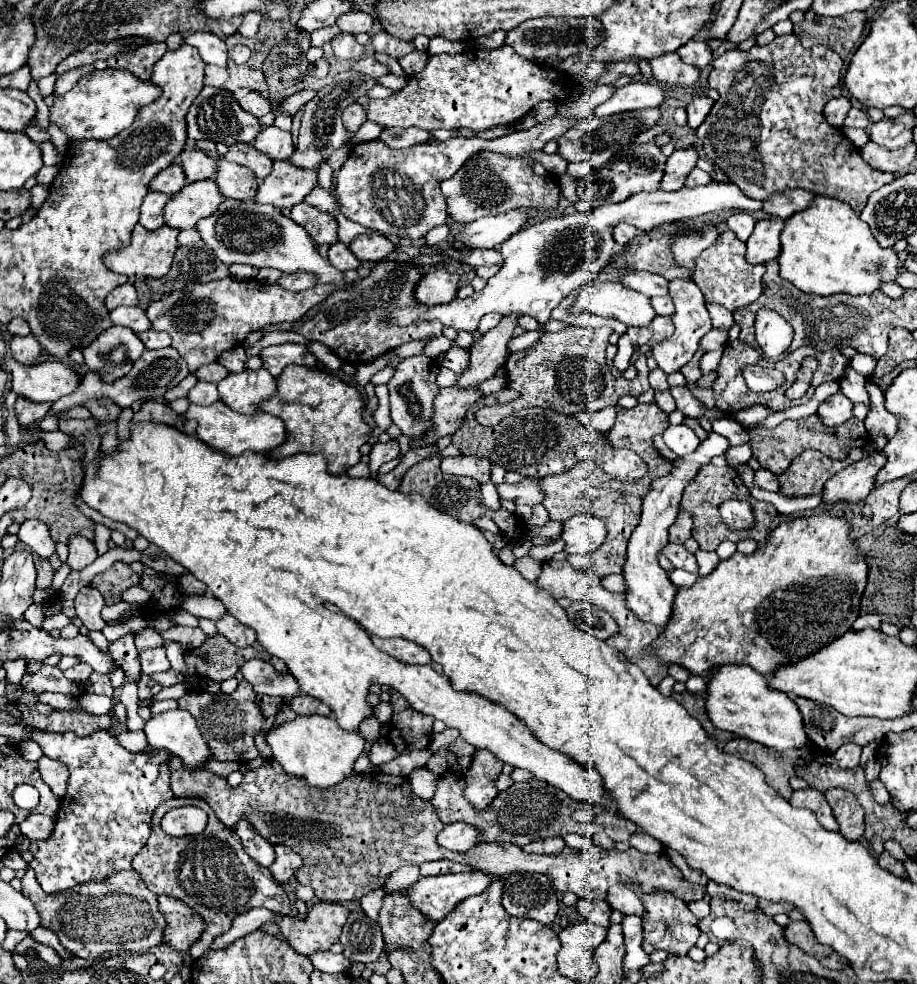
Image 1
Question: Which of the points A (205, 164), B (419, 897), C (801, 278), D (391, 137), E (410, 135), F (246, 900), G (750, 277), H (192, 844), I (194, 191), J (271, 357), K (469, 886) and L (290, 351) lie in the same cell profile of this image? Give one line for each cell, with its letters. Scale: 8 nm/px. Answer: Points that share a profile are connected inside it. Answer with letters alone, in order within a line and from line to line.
A
B K
C
D E
F H
G
I
J L

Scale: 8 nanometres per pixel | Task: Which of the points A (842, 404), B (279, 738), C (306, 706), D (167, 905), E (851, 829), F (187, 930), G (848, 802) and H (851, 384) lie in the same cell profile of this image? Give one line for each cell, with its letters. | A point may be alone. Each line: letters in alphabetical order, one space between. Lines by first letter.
A
B
C
D F
E G
H

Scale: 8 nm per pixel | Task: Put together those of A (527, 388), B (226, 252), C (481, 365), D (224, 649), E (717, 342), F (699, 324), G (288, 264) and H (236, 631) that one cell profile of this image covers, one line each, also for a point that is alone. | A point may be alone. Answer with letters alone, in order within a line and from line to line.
A
B G
C
D
E
F
H

